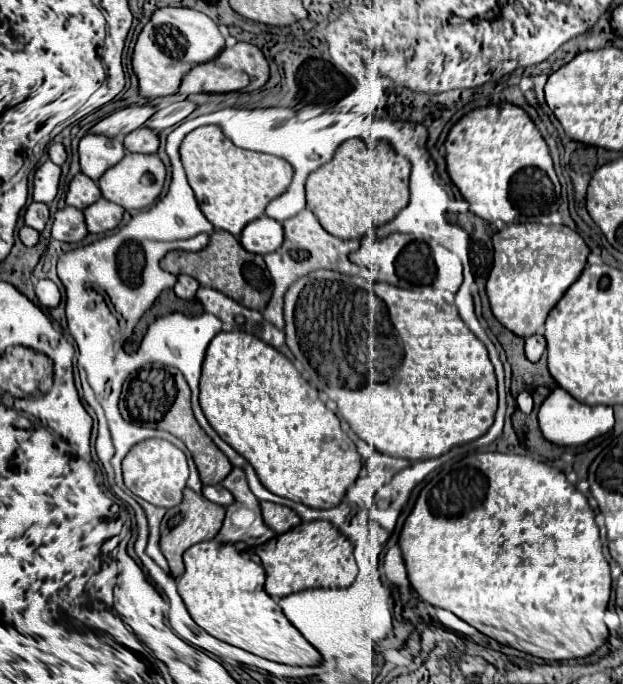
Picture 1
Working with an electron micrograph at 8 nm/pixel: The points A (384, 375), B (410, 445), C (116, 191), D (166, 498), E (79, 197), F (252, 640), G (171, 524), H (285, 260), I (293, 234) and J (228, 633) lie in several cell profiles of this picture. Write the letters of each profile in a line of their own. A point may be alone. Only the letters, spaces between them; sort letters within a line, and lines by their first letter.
A B
C
D
E
F J
G
H I

